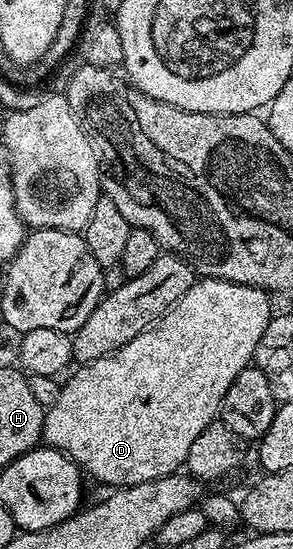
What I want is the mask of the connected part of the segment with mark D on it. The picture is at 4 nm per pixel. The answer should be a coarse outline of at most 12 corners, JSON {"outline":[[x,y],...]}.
{"outline":[[195,285],[79,364],[42,443],[112,489],[176,475],[273,319]]}

